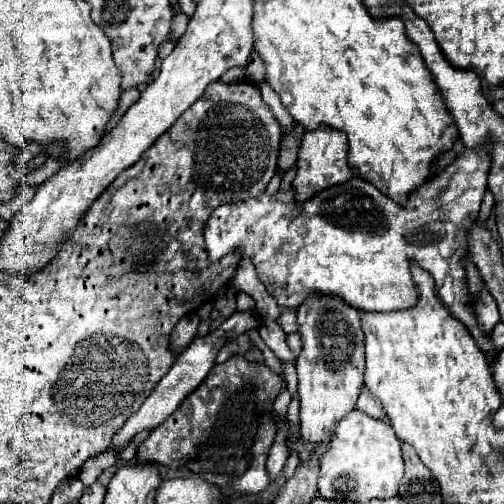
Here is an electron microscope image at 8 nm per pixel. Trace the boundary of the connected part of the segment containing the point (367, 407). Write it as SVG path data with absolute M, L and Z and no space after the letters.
M362 388L362 392L360 392L360 398L358 398L356 408L360 408L362 412L366 412L366 414L372 416L372 418L380 418L380 420L386 420L386 424L390 424L388 414L382 410L382 404L380 404L368 390L364 390L364 388Z

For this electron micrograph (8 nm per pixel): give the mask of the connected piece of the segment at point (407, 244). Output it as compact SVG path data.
M490 146L464 148L442 174L420 186L406 206L396 204L362 178L322 190L304 204L296 204L292 190L278 190L274 196L264 192L246 202L222 204L204 226L206 248L212 262L236 248L244 258L252 258L260 282L282 308L296 308L308 296L322 292L336 294L366 312L406 310L418 302L418 288L410 272L414 260L430 272L444 305L464 322L492 364L498 350L474 318L470 306L474 298L466 288L462 264L468 256L468 230L478 220L486 192L490 162Z

